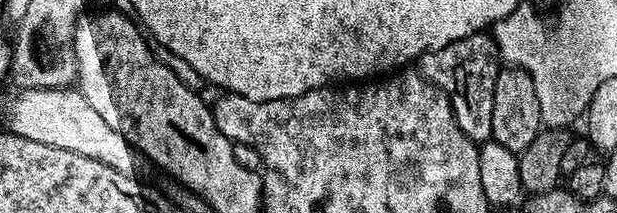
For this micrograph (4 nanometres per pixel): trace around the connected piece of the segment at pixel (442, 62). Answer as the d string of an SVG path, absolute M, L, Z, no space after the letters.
M480 34L470 36L467 40L459 40L440 48L437 52L425 52L418 61L419 71L446 93L457 126L473 142L492 140L492 103L498 75L498 53L495 43L484 38Z

